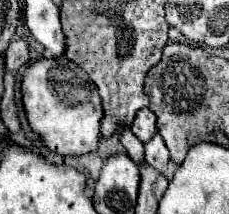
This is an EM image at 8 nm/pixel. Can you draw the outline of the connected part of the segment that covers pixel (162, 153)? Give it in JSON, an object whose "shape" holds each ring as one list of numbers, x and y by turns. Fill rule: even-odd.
{"shape":[[156,133,148,143,144,143,144,153,146,153,146,163,156,167,158,171,164,171,170,157,168,157,168,149,166,149,166,143,162,141,162,137]]}

